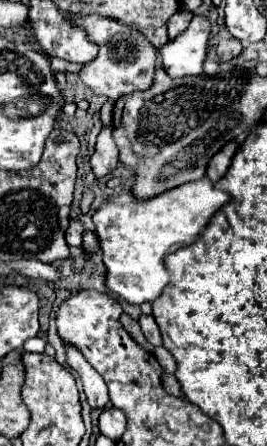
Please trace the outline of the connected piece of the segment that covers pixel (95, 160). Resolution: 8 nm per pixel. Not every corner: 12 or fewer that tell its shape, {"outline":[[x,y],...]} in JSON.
{"outline":[[111,127],[99,133],[89,165],[97,179],[119,167]]}

